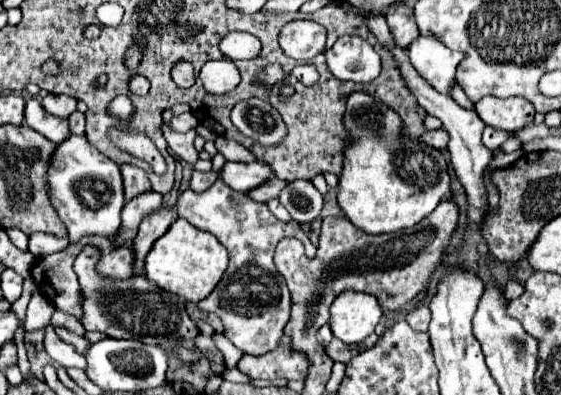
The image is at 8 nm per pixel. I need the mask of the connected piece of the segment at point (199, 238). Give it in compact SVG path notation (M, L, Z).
M183 218L175 220L169 230L155 242L153 250L145 258L147 278L163 290L183 296L191 302L201 302L213 292L213 286L221 282L229 264L227 250L209 232L201 232Z

